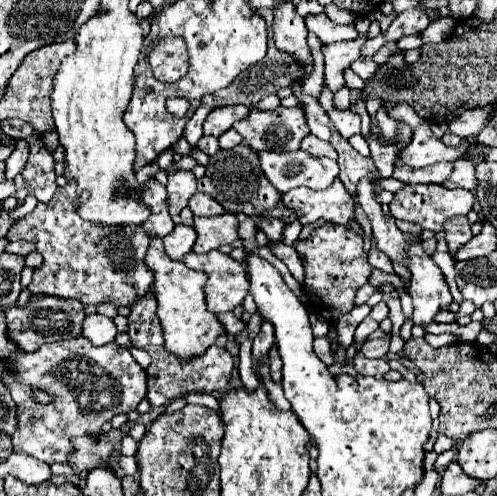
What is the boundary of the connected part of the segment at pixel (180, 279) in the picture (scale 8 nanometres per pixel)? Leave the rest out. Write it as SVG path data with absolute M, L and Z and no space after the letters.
M160 239L150 241L146 263L156 275L154 279L154 289L158 299L156 315L160 317L160 323L164 327L166 349L182 359L190 359L204 353L220 335L226 333L226 327L220 323L216 313L206 309L206 293L204 293L204 285L208 281L206 273L190 269L180 261L168 259Z

